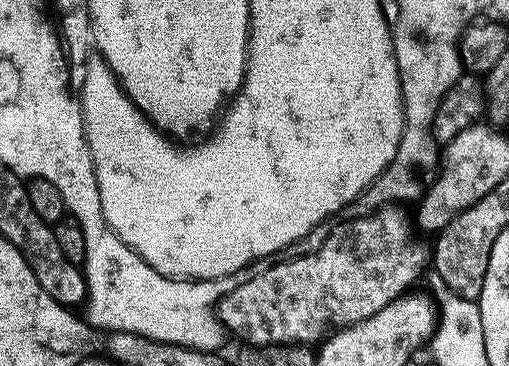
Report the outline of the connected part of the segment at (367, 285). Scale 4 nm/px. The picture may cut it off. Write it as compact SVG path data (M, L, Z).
M385 206L375 212L357 215L356 220L352 220L349 224L340 224L324 241L320 244L320 249L316 253L308 252L305 256L296 256L293 260L284 260L281 264L272 264L269 268L261 270L257 276L252 276L245 282L241 288L231 289L228 295L228 320L232 320L232 324L242 324L246 328L246 320L252 320L252 324L256 324L256 328L270 329L270 336L276 342L299 342L302 345L311 345L312 340L319 341L321 338L327 337L333 330L347 328L349 324L357 324L366 318L370 318L374 314L378 314L378 310L382 310L390 302L394 302L400 296L405 295L409 291L408 288L420 276L420 271L430 264L430 248L423 244L420 240L412 240L413 225L408 225L408 216L400 208L392 208L396 206Z

